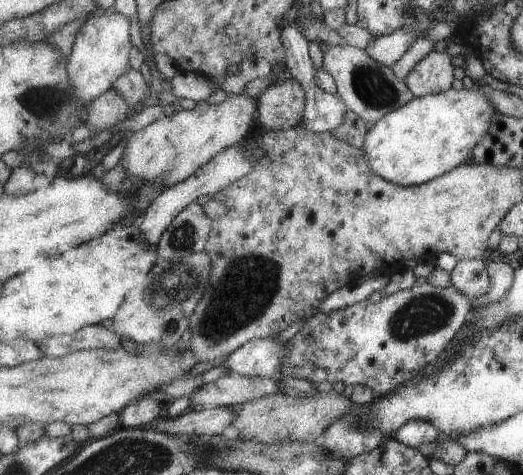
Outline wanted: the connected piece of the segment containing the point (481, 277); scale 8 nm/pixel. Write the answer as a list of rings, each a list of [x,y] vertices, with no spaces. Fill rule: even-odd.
[[[459,259],[449,273],[450,284],[471,301],[484,298],[490,285],[484,265],[484,260]]]

